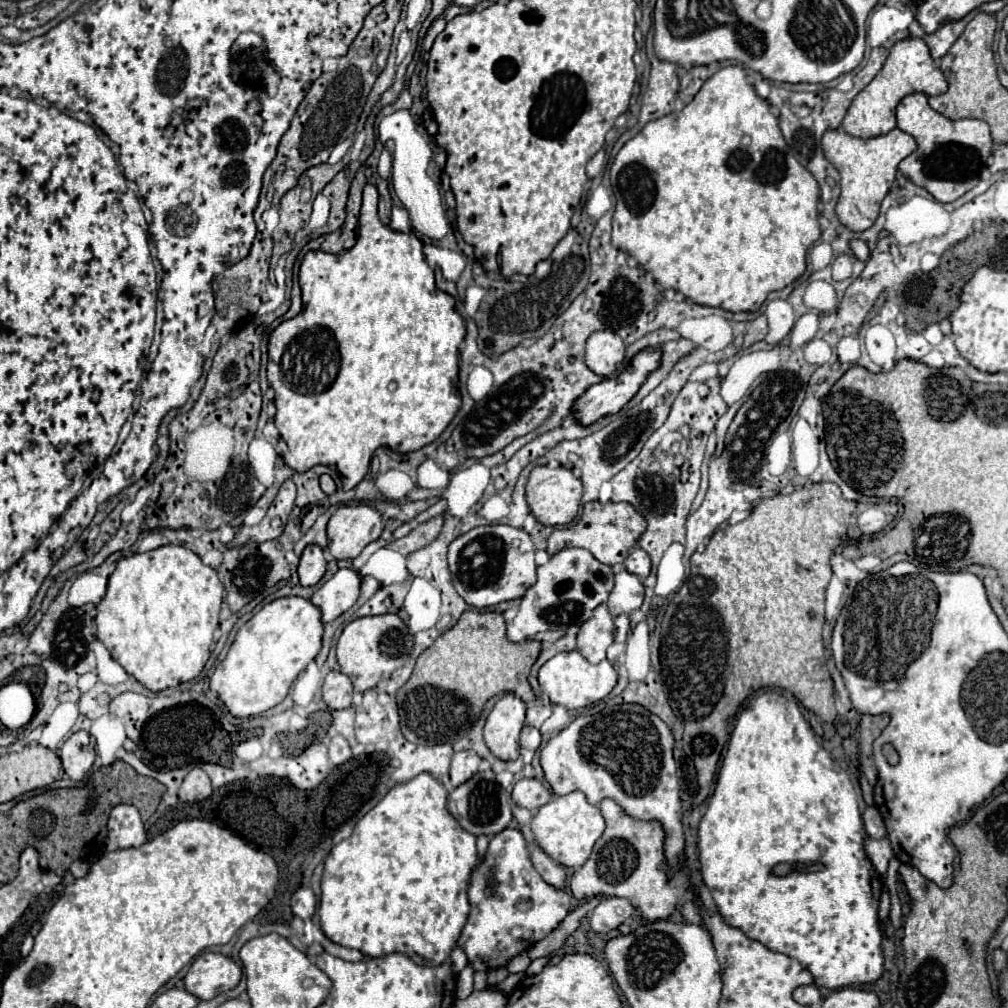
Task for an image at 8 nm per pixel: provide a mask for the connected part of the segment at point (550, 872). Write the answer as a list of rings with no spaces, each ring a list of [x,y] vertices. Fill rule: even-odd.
[[[535,846],[535,848],[531,850],[531,860],[533,860],[535,870],[541,874],[541,878],[543,878],[549,886],[553,886],[553,888],[557,888],[557,890],[565,890],[565,888],[567,888],[567,884],[565,884],[565,880],[567,880],[565,868],[563,868],[561,864],[555,864],[541,848]]]

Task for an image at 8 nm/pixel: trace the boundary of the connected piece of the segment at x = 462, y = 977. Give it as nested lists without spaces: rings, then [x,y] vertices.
[[[467,964],[457,976],[457,998],[467,998],[473,992],[473,968]]]

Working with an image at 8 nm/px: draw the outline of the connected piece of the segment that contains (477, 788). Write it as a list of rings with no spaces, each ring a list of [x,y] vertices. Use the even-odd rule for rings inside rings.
[[[485,770],[485,772],[477,772],[473,778],[469,778],[465,784],[457,786],[449,798],[447,798],[447,810],[453,814],[453,818],[473,836],[493,836],[503,832],[505,828],[509,828],[513,814],[511,814],[511,806],[509,806],[509,798],[505,794],[505,790],[497,784],[493,770]]]

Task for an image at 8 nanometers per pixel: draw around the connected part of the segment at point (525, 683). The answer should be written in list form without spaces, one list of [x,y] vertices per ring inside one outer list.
[[[467,610],[453,628],[443,632],[433,642],[433,646],[429,646],[417,658],[411,678],[399,688],[397,706],[399,706],[403,736],[413,744],[455,742],[455,738],[459,740],[461,736],[465,736],[469,732],[471,724],[479,718],[483,704],[499,692],[513,692],[513,694],[521,696],[529,706],[535,704],[537,696],[529,686],[529,672],[539,656],[539,650],[541,650],[541,642],[537,642],[537,640],[525,640],[519,644],[509,642],[505,636],[503,614]]]

